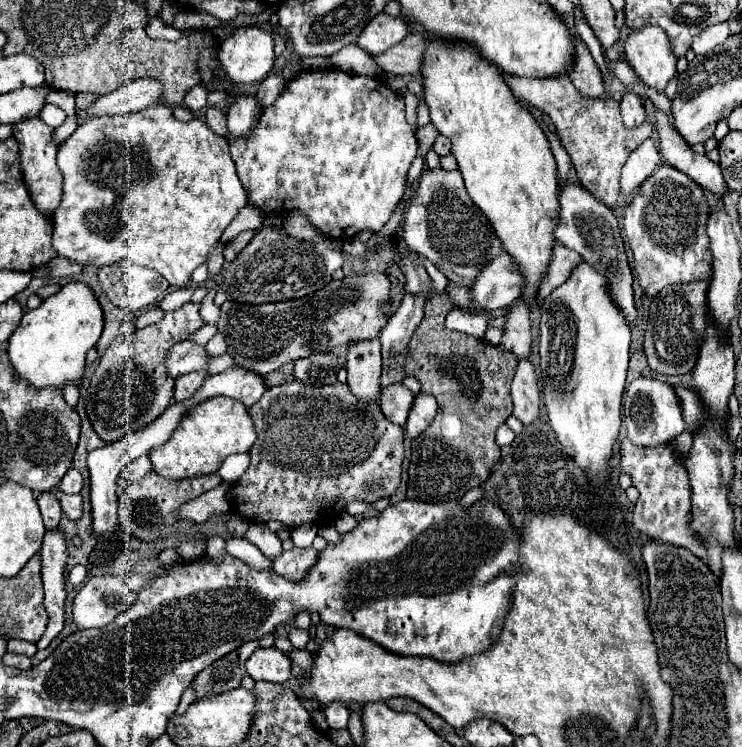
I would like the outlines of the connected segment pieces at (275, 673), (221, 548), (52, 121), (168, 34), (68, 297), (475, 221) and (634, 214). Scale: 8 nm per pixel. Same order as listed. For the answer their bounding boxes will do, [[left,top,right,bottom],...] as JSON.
[[246,647,292,683],[206,536,227,564],[38,105,68,129],[146,17,182,41],[8,283,102,389],[402,169,504,287],[624,165,712,295]]

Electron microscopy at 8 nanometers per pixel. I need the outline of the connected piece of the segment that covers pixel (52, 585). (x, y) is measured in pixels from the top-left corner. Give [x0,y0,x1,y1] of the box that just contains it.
[36,531,68,649]

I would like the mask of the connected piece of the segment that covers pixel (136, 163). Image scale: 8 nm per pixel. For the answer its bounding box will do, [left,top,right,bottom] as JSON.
[52,105,248,287]

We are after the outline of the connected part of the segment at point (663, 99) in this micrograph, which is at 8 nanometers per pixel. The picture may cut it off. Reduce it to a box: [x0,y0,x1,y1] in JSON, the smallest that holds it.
[646,88,674,126]

